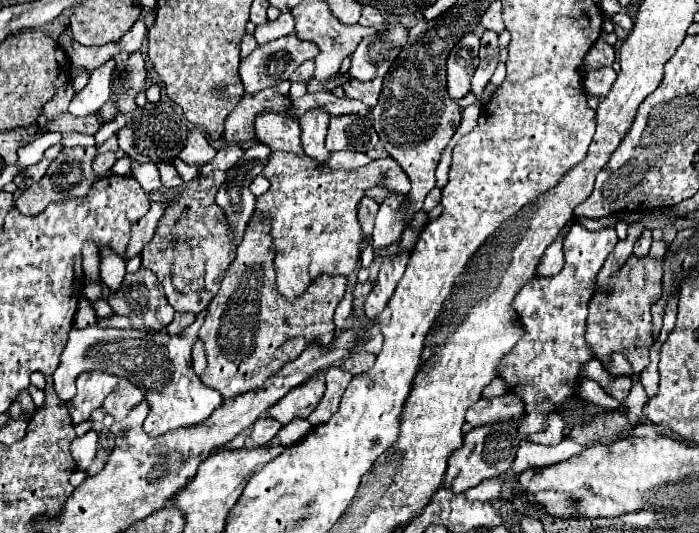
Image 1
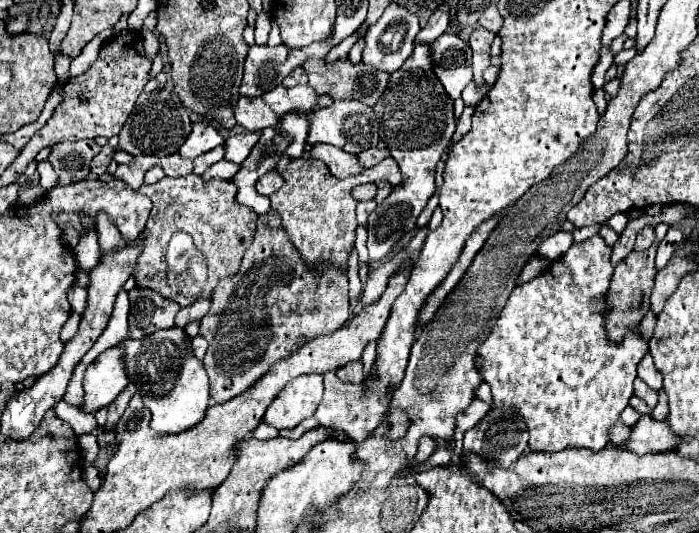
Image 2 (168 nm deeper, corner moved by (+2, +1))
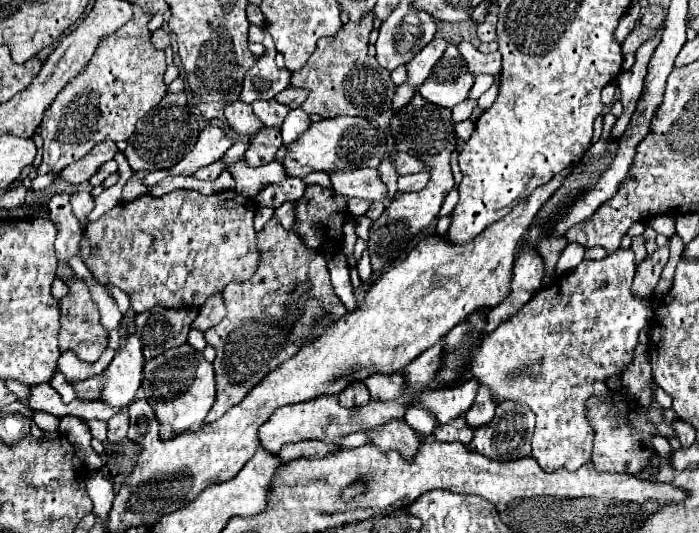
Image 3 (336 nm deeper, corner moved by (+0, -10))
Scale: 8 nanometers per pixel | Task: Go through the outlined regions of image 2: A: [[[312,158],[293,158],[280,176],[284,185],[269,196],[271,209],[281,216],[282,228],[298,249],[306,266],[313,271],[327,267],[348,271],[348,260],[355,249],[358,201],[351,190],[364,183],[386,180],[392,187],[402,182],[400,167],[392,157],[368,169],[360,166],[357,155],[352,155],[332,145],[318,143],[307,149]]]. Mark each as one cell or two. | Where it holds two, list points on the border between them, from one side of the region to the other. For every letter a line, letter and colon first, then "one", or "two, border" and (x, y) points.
A: two, border (312, 158), (319, 159), (331, 173), (339, 177), (358, 173), (365, 169)

